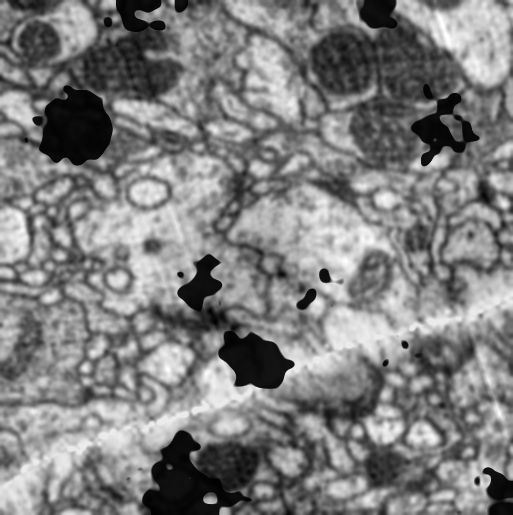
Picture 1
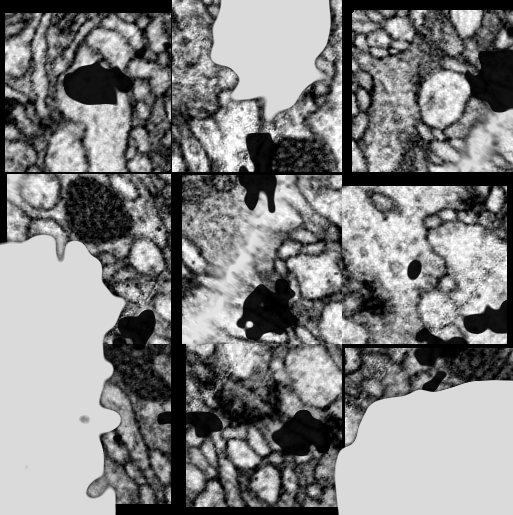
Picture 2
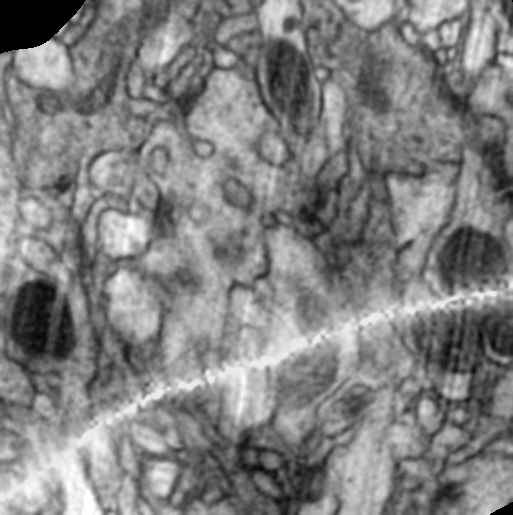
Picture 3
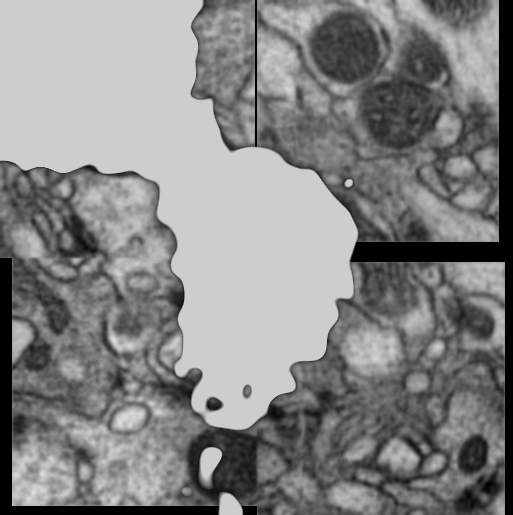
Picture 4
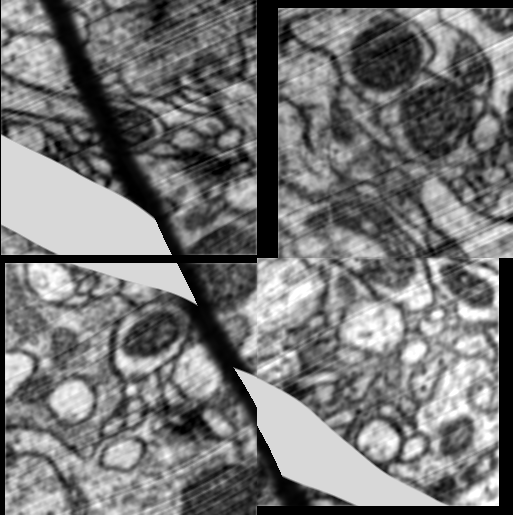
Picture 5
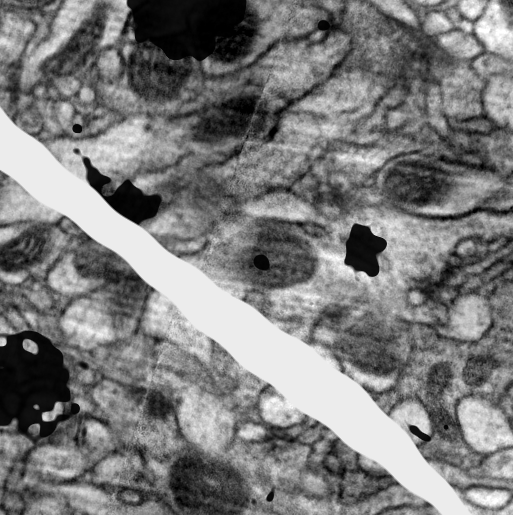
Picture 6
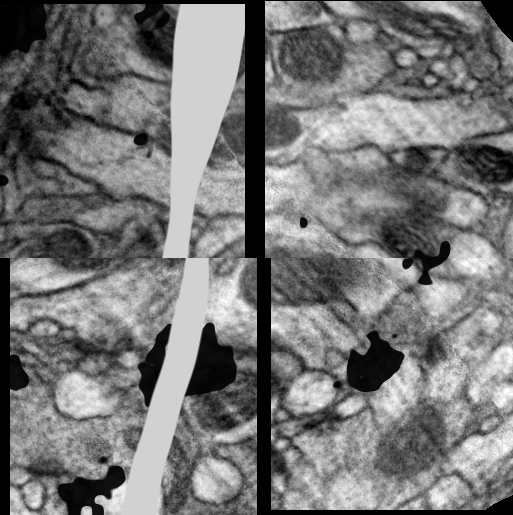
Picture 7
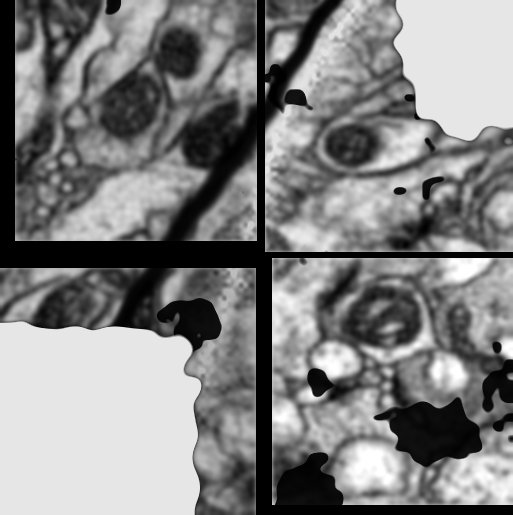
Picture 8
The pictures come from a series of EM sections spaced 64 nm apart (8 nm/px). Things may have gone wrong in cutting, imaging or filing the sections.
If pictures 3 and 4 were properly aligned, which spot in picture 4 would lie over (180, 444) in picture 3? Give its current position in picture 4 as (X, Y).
(380, 422)

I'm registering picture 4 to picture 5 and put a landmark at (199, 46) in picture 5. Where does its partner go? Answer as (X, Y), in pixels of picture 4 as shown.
(206, 60)

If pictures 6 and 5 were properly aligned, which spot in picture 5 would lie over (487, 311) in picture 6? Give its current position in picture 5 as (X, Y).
(39, 274)

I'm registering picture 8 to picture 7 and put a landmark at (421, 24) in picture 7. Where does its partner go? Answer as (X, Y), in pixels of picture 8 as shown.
(38, 139)

